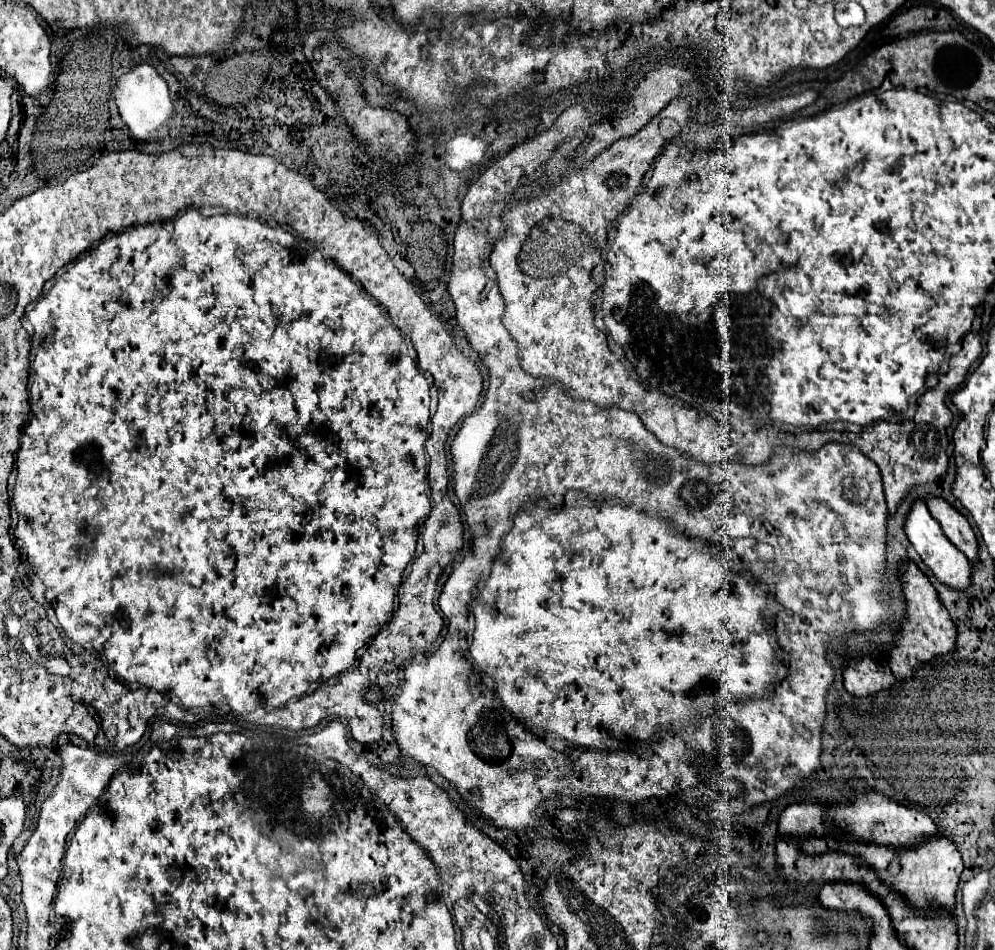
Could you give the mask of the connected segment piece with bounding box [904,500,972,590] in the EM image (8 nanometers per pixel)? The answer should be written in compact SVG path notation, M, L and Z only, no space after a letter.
M918 500L908 518L906 518L906 536L908 540L912 542L914 550L920 554L922 562L932 570L932 574L936 576L938 582L942 582L944 586L950 586L954 590L964 590L966 586L970 586L970 570L972 570L972 564L968 562L968 558L944 536L940 524L934 520L934 516L928 512L926 508L926 502L924 500Z

